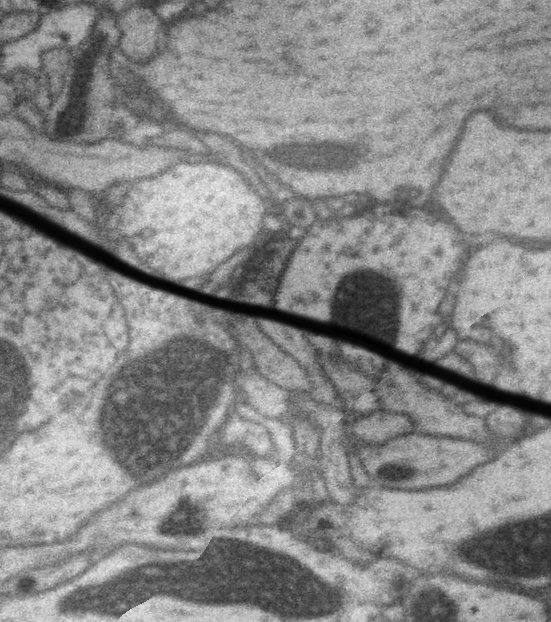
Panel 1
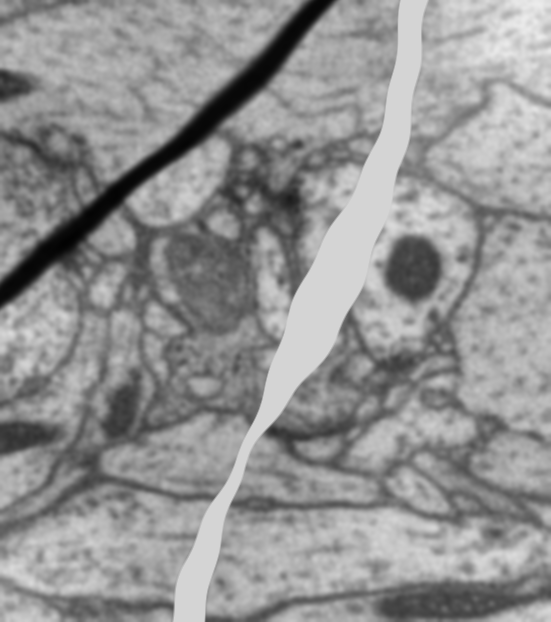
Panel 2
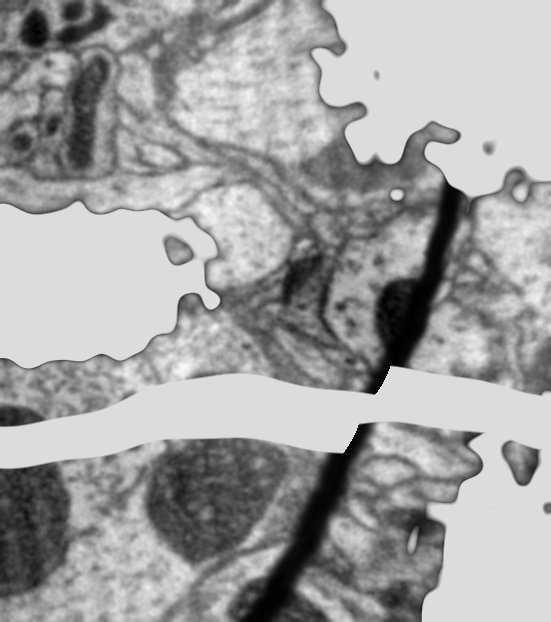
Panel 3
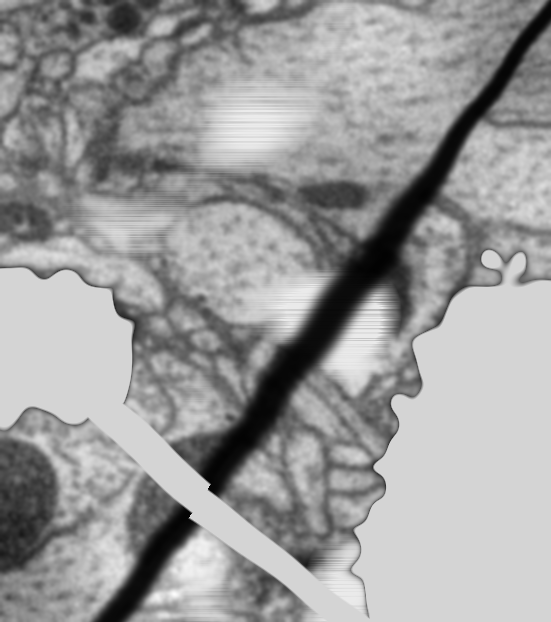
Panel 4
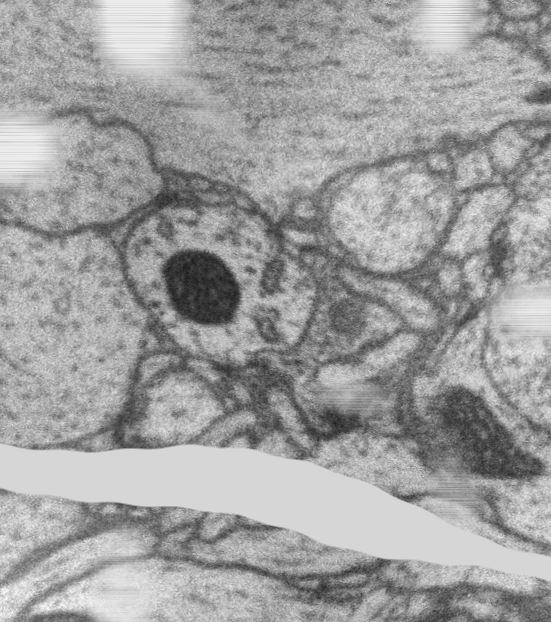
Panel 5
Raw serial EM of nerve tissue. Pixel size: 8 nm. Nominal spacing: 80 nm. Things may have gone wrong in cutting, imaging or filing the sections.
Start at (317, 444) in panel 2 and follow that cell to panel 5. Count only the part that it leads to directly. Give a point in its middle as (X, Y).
(275, 448)

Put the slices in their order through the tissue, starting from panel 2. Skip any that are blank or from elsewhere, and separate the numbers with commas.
2, 5, 4, 1, 3

